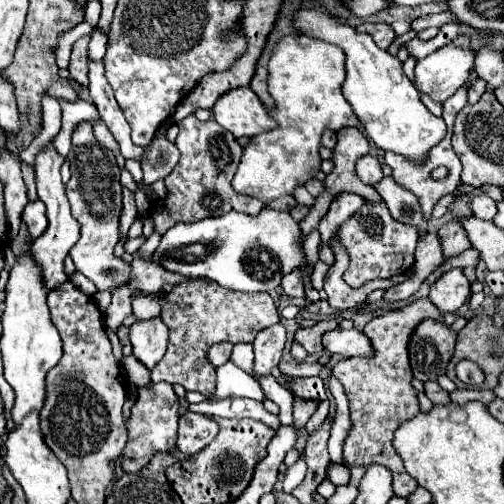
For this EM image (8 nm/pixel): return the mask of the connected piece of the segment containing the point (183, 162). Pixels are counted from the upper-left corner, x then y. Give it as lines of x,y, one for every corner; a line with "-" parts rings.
190,114
188,118
178,122
178,128
180,134
176,138
176,146
180,150
180,162
164,178
168,196
164,200
158,200
156,208
154,206
150,208
150,216
154,218
154,228
160,234
164,234
168,228
172,228
178,222
198,222
210,216
228,214
232,210
244,212
248,216
258,216
262,210
262,202
248,196
238,196
230,186
242,156
242,146
238,144
238,140
228,130
218,126
216,120
212,118
200,122

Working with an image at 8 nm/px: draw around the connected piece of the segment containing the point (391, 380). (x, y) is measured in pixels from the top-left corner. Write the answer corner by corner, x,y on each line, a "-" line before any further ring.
418,298
410,306
404,306
396,312
388,312
386,316
370,320
364,328
364,334
370,338
374,354
370,358
362,358
362,356
348,358
332,368
332,374
342,382
344,392
350,400
352,428
348,430
348,436
344,440
342,464
348,468
354,466
368,468
370,464
384,464
392,472
394,496
404,496
404,498
416,490
416,482
406,472
402,458
392,448
392,438
398,424
402,424
402,420
408,420
416,412
420,412
416,390
410,384
412,370
408,362
406,340
410,338
410,332
414,330
418,320
424,318
442,320
438,308
434,308
434,304
428,298

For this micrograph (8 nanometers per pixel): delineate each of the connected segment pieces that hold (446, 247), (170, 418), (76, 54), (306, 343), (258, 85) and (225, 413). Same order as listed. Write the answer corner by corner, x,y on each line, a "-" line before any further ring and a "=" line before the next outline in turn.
456,218
438,230
438,238
440,238
444,258
458,256
470,248
470,240
466,238
466,232
462,232
462,226
458,224
=
158,382
158,384
138,388
138,400
132,406
130,418
126,418
128,444
126,444
126,452
122,456
122,464
120,464
124,474
136,474
148,466
148,462
152,460
154,454
170,452
176,448
178,408
180,408
178,396
174,392
174,386
168,382
=
82,36
72,44
72,56
68,66
70,76
84,86
88,84
88,42
90,42
90,36
=
328,320
326,322
316,322
314,326
310,328
300,328
294,336
294,340
298,344
302,344
306,348
308,354
316,354
316,352
322,352
322,334
326,330
333,330
338,326
336,320
=
256,66
254,78
250,80
250,88
256,92
256,96
270,108
274,104
274,100
270,100
270,94
266,92
266,68
264,66
=
228,398
228,400
220,400
220,402
190,404
188,410
210,414
210,416
222,416
222,418
254,418
264,424
270,424
274,430
278,430
278,426
280,426
278,416
266,412
262,402
256,402
250,398

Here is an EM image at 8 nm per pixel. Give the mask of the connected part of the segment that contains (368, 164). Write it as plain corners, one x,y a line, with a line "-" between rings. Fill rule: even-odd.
366,156
366,158
360,158
360,160
358,160
358,164
356,164
356,174
358,174
358,178
360,178
364,184
368,184
368,186
374,186
374,184
378,184
378,182
384,178
380,162
378,162
376,158
372,158
372,156

